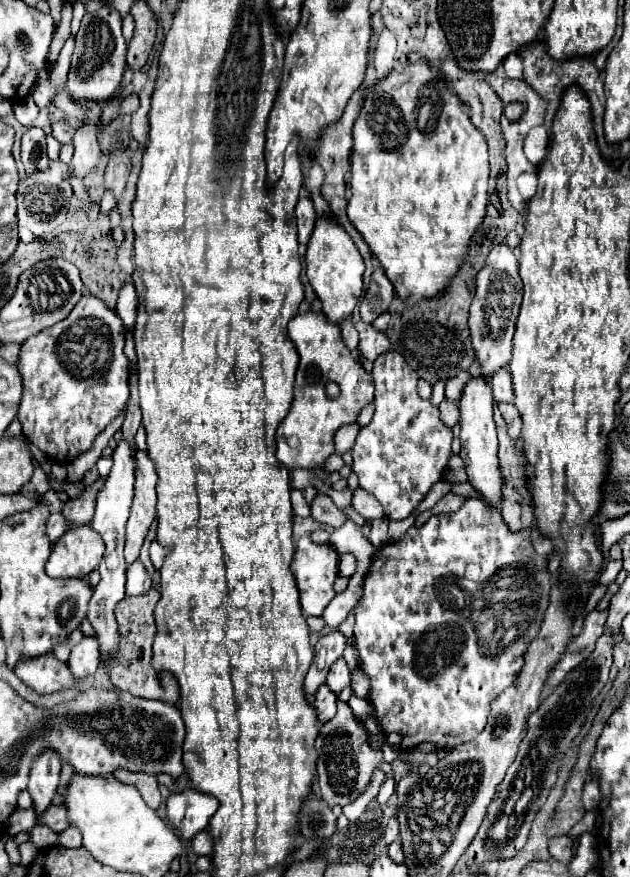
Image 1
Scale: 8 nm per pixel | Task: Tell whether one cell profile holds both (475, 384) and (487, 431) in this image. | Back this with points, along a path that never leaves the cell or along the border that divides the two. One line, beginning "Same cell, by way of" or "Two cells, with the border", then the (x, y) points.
Same cell, by way of (490, 427)

